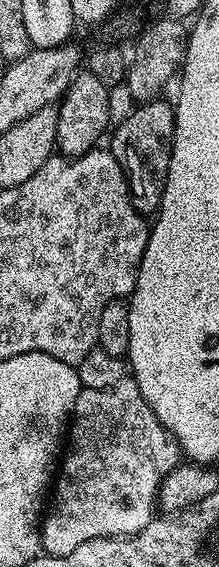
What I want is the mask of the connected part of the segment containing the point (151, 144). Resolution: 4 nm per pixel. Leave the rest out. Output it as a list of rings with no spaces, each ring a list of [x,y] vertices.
[[[165,98],[138,103],[137,109],[111,132],[113,141],[107,144],[108,151],[121,163],[125,179],[129,182],[129,195],[133,198],[135,210],[149,218],[161,207],[161,195],[171,162],[173,135],[175,134],[175,108]]]

